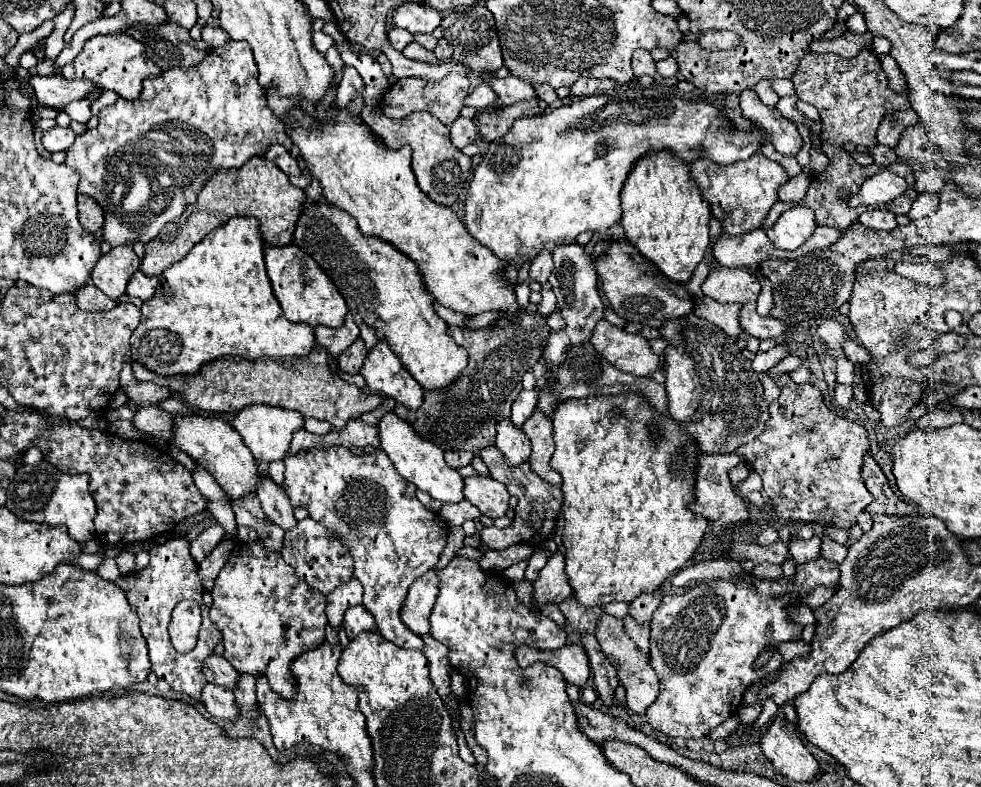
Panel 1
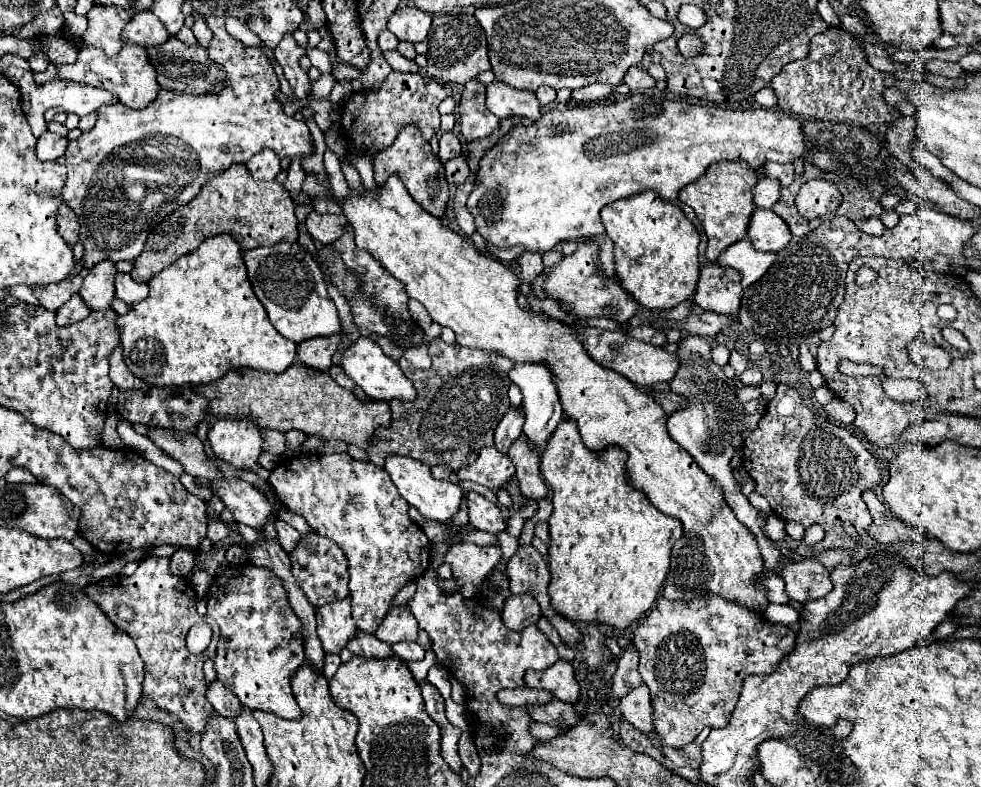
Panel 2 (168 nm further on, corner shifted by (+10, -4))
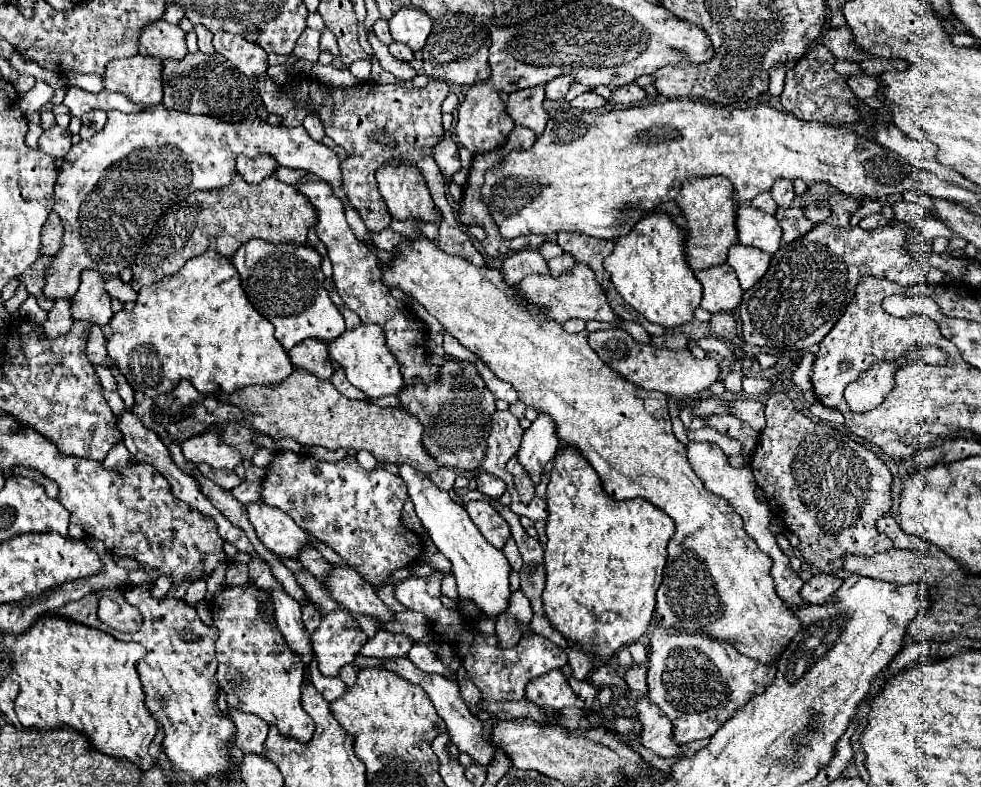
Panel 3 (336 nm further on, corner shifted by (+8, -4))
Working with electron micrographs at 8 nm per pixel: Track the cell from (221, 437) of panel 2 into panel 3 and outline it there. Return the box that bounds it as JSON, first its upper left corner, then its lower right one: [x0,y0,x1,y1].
[182,433,242,471]

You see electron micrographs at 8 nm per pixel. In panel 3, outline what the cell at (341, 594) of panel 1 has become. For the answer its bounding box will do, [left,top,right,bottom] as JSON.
[312,613,368,677]

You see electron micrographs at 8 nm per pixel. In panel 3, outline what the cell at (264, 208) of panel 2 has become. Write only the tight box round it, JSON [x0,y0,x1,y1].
[132,175,316,293]

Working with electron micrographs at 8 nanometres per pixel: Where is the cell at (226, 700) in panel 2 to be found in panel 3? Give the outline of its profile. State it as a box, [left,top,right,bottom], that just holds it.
[230,709,270,755]

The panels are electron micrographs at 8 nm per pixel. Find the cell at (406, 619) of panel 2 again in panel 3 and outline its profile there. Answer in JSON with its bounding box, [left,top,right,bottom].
[360,629,412,659]

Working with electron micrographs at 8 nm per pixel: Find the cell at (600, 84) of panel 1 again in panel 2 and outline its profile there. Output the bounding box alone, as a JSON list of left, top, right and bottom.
[571,82,614,103]

